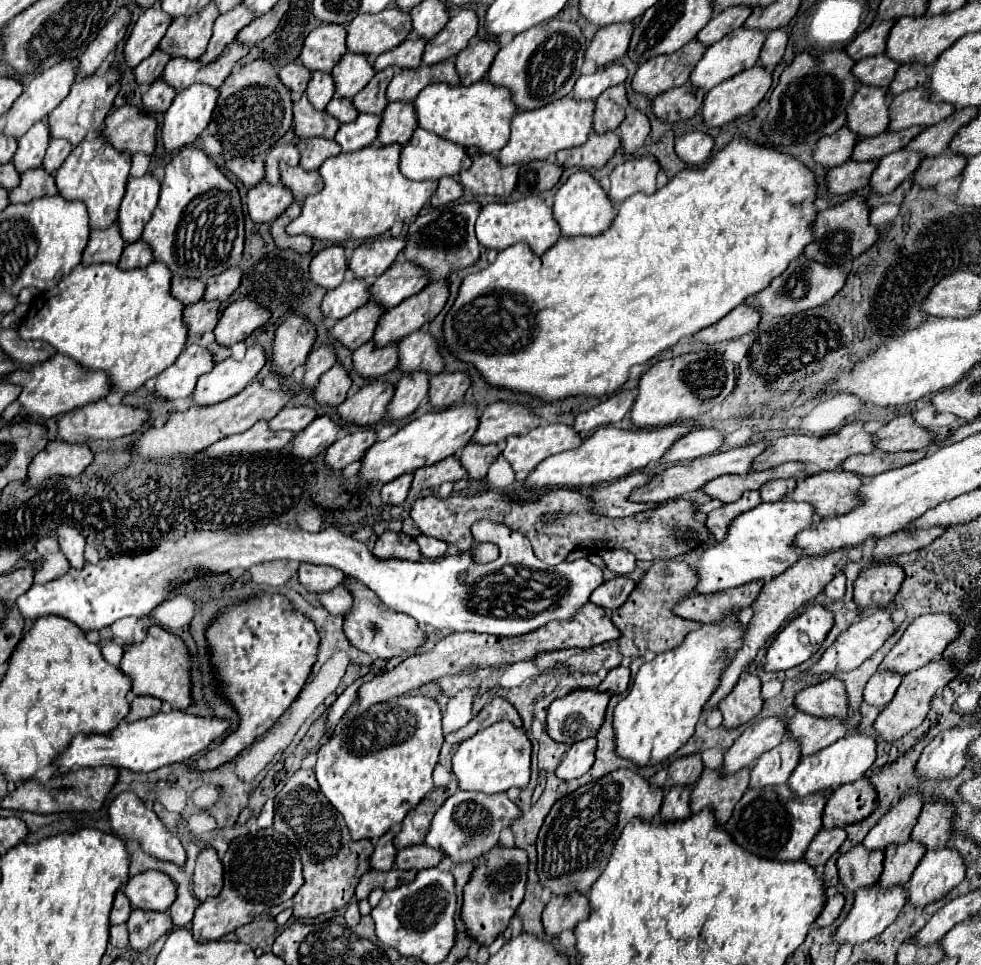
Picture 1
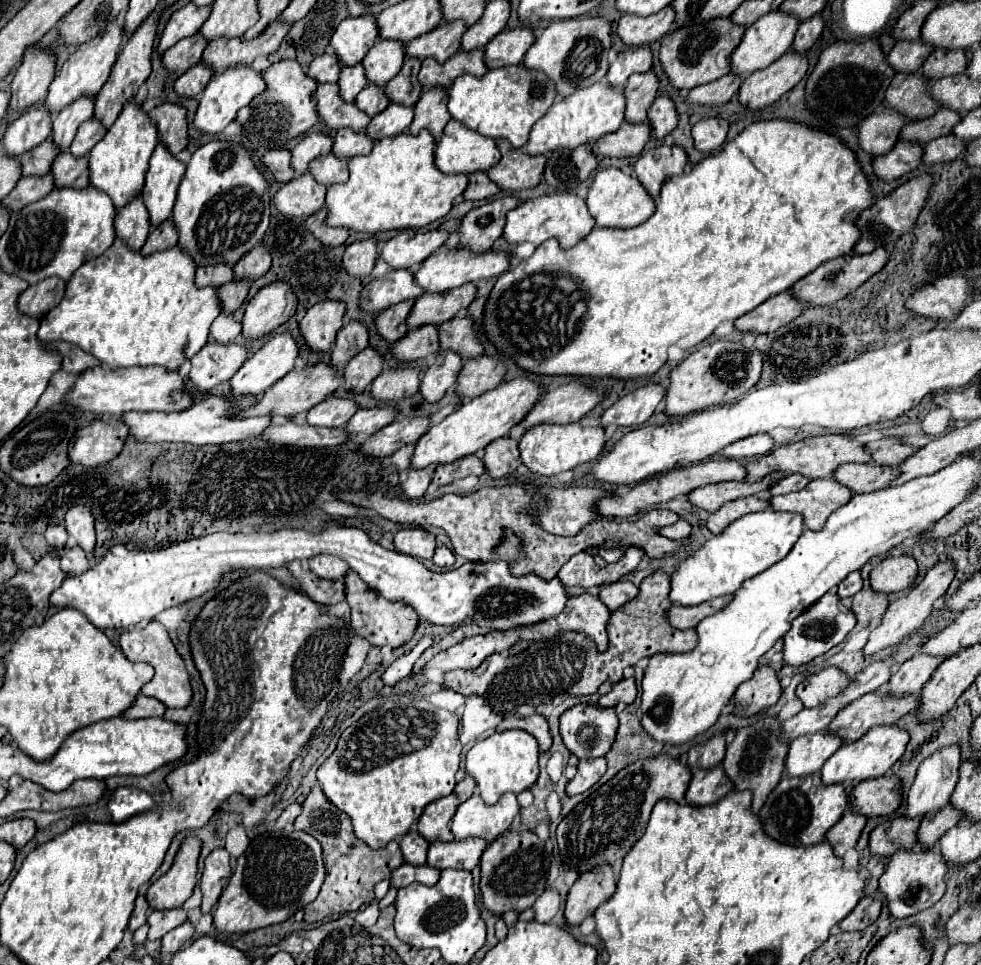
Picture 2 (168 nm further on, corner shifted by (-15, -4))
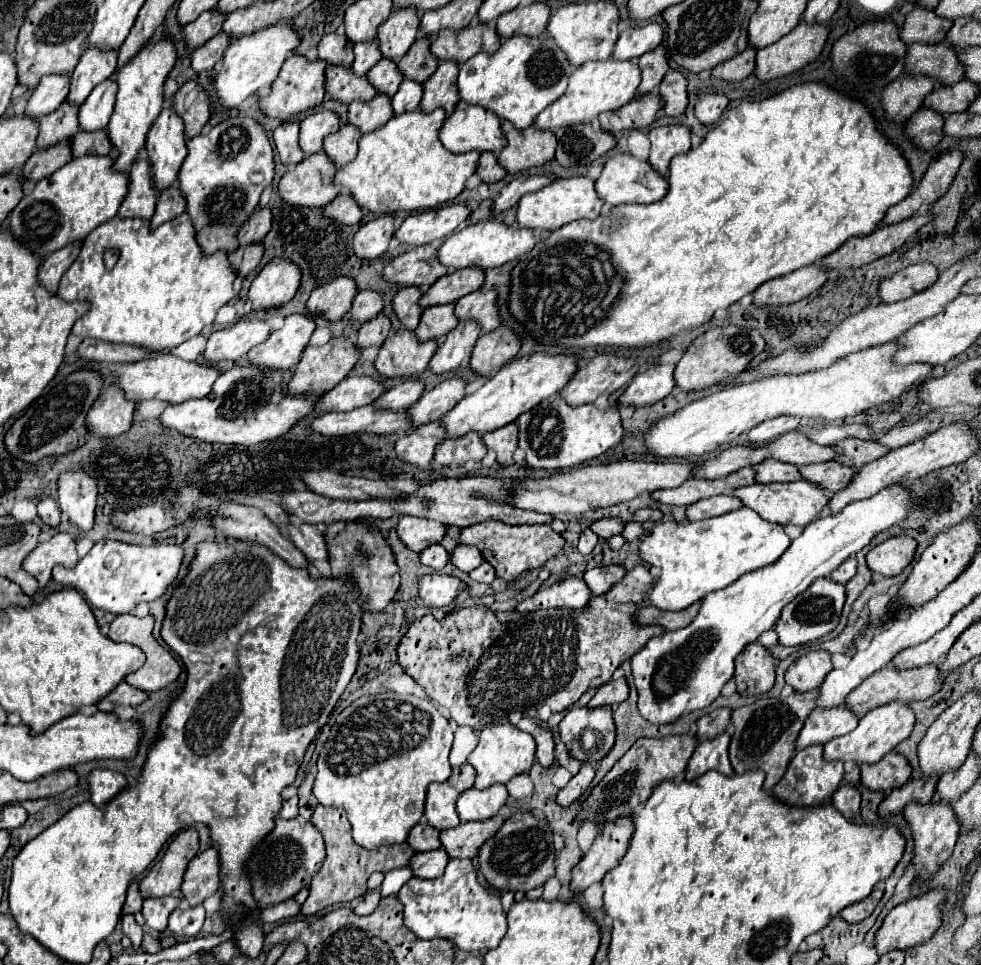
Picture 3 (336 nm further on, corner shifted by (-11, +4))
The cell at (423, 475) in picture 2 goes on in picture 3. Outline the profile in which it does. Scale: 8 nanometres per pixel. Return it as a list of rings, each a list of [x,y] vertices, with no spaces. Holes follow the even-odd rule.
[[[409,434],[395,442],[395,452],[403,462],[425,470],[433,460],[433,452],[437,444],[439,444],[437,438],[423,438],[419,434]]]

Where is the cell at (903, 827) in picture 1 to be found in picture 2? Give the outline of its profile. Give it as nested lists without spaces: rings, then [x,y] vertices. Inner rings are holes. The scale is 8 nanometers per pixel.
[[[949,744],[925,758],[917,770],[917,778],[909,790],[907,816],[929,814],[943,808],[955,790],[961,766],[961,746]]]

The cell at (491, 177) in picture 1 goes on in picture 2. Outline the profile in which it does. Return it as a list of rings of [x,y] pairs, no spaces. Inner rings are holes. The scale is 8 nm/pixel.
[[[497,140],[497,146],[503,154],[499,164],[489,170],[489,178],[499,184],[501,190],[525,190],[541,182],[541,174],[547,158],[543,154],[531,156],[523,148],[511,148],[507,140]]]

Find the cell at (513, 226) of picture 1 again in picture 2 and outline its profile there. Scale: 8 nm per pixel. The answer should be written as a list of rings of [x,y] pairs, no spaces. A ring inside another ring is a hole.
[[[559,192],[559,194],[545,194],[539,198],[531,198],[523,202],[519,208],[511,210],[507,214],[503,236],[511,244],[533,242],[537,246],[549,238],[559,238],[559,244],[563,248],[571,248],[579,240],[583,240],[593,230],[593,226],[595,226],[595,218],[589,214],[585,200],[573,192]]]

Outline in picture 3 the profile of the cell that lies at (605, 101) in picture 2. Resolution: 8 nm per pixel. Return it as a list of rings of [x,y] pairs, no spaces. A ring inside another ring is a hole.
[[[603,60],[603,62],[587,62],[579,66],[571,78],[565,94],[557,98],[551,106],[547,106],[537,118],[535,118],[535,128],[537,130],[549,130],[555,132],[557,128],[565,128],[571,124],[587,124],[595,122],[601,112],[609,110],[619,110],[627,102],[635,98],[635,90],[641,82],[637,62],[627,60],[627,62],[615,62],[615,60]]]

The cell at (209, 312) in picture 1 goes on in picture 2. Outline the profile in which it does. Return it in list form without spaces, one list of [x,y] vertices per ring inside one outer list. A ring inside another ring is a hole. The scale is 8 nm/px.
[[[233,280],[229,284],[223,284],[223,288],[219,288],[219,298],[223,302],[223,310],[227,314],[233,314],[247,298],[251,288],[249,280]]]

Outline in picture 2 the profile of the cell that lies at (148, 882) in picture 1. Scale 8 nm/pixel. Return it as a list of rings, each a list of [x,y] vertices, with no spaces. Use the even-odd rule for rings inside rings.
[[[187,836],[175,856],[167,874],[153,882],[147,890],[147,902],[153,910],[181,908],[197,886],[197,862],[201,854],[201,840]]]

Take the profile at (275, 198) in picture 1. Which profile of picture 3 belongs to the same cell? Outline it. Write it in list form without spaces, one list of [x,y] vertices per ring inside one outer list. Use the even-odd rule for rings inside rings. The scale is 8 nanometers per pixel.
[[[317,152],[283,174],[279,182],[279,196],[293,206],[325,206],[341,190],[331,184],[333,176],[335,166],[331,164],[331,160],[327,160],[325,152]]]

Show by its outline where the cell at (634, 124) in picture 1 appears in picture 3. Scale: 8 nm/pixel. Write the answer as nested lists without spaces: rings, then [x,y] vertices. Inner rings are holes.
[[[669,70],[659,84],[659,96],[663,100],[663,112],[667,116],[679,116],[687,106],[687,80],[681,72]]]

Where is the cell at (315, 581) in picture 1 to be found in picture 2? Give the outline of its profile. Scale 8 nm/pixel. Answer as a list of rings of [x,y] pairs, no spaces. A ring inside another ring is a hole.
[[[315,556],[315,560],[309,560],[309,570],[319,578],[343,578],[349,568],[337,556]]]

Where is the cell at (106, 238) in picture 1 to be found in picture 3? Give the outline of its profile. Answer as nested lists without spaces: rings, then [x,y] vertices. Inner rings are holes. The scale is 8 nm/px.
[[[137,160],[129,172],[129,192],[119,208],[121,218],[151,220],[155,212],[157,192],[151,186],[151,166],[147,160]]]

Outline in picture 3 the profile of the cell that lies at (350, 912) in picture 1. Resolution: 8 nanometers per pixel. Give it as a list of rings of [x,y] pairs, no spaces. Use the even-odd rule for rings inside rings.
[[[367,892],[365,896],[359,898],[359,902],[357,902],[357,906],[355,906],[353,912],[357,916],[369,916],[379,906],[379,900],[381,900],[379,892]]]

